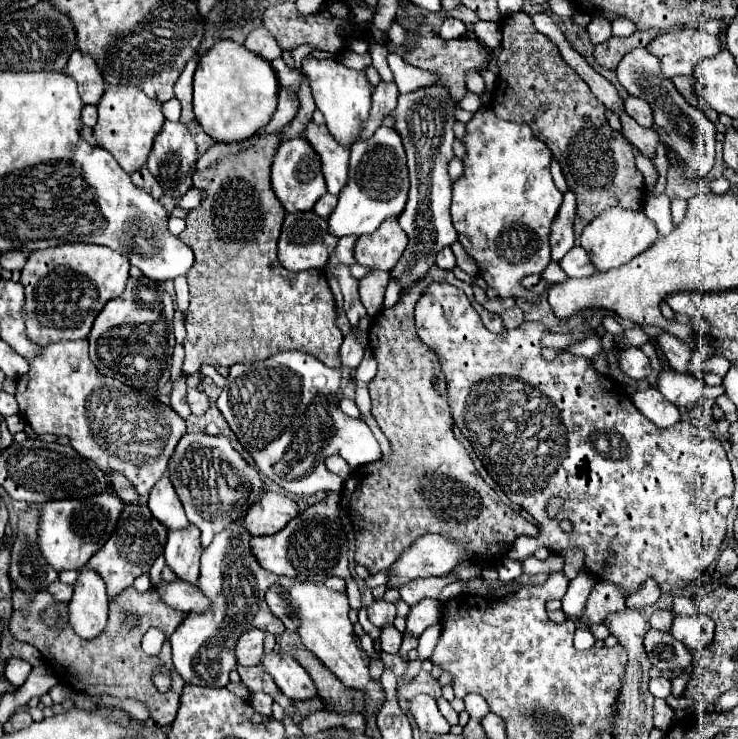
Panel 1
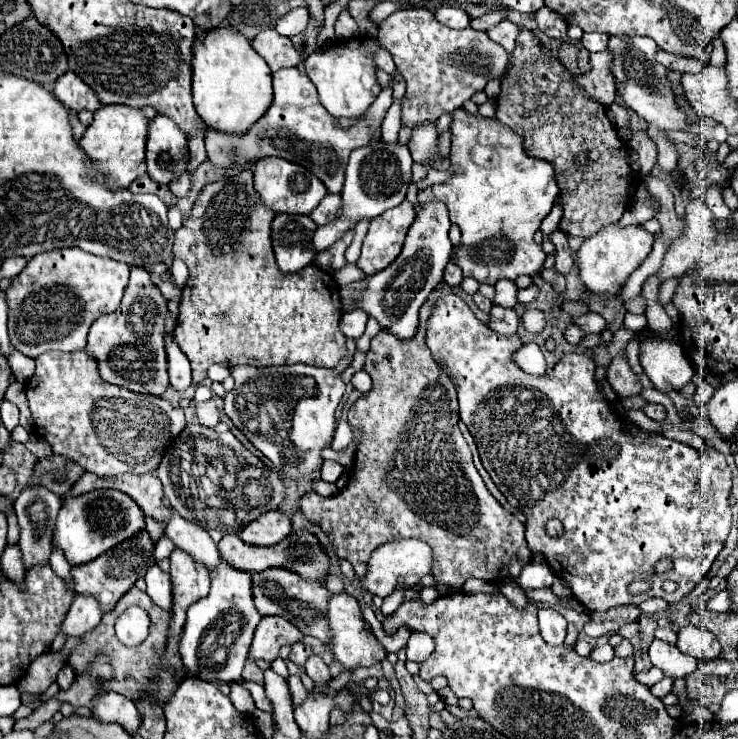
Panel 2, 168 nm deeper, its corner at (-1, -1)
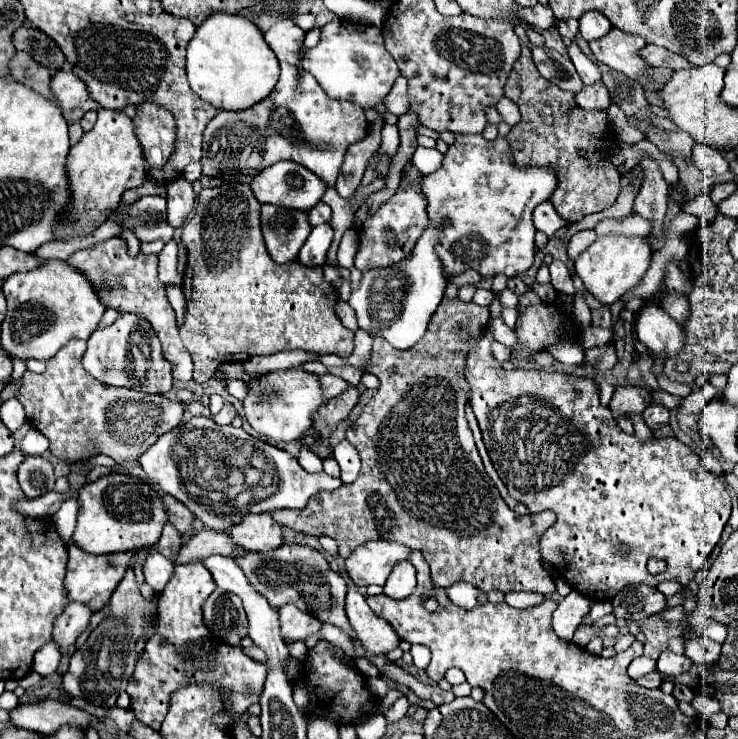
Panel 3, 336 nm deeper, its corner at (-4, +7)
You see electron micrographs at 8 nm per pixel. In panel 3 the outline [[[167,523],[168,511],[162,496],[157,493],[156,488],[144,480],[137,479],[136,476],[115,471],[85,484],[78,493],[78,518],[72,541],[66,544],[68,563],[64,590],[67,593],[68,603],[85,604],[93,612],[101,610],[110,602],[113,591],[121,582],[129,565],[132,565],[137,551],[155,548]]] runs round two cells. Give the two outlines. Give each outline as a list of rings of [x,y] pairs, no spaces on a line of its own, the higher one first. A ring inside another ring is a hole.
[[[115,471],[79,489],[78,518],[72,541],[88,554],[137,553],[155,548],[167,523],[168,511],[157,489],[136,476]]]
[[[69,541],[69,544],[66,545],[68,563],[64,578],[64,590],[67,593],[68,603],[85,604],[89,610],[98,612],[110,602],[113,591],[121,582],[129,565],[132,565],[136,553],[133,551],[96,555],[84,552],[74,544],[74,541]]]

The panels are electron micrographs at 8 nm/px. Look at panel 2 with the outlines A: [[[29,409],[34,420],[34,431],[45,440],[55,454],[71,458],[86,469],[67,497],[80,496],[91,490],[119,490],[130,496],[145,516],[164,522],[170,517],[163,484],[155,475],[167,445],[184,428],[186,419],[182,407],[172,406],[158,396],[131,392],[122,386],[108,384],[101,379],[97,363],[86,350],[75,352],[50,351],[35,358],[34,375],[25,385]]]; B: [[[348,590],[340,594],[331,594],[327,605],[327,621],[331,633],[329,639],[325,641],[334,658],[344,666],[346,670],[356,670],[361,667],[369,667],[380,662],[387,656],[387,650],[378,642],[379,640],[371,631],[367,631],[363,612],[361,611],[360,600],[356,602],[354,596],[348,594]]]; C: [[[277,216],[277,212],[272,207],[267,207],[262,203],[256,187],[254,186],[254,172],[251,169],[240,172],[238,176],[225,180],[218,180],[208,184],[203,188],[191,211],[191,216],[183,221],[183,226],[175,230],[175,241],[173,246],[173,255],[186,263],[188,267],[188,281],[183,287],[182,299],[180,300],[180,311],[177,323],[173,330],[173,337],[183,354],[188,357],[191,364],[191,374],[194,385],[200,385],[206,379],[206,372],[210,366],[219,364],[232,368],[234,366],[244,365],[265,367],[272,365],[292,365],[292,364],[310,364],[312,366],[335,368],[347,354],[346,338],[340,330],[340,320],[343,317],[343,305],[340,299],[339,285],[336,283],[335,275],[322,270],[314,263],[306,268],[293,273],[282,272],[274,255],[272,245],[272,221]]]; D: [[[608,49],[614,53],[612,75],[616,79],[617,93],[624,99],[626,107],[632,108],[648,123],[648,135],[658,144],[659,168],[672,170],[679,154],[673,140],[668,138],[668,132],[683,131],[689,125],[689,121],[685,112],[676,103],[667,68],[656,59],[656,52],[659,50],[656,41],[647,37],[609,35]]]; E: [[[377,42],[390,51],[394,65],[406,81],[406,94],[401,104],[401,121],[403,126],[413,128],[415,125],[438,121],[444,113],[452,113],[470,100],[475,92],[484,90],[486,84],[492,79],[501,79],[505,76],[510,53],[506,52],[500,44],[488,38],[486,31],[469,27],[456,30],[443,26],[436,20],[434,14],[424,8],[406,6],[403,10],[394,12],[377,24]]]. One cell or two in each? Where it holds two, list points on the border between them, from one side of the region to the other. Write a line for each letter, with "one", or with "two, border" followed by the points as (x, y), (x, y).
A: two, border (86, 472), (89, 471), (101, 477), (128, 472), (137, 474), (154, 473)
B: one
C: one
D: one
E: one

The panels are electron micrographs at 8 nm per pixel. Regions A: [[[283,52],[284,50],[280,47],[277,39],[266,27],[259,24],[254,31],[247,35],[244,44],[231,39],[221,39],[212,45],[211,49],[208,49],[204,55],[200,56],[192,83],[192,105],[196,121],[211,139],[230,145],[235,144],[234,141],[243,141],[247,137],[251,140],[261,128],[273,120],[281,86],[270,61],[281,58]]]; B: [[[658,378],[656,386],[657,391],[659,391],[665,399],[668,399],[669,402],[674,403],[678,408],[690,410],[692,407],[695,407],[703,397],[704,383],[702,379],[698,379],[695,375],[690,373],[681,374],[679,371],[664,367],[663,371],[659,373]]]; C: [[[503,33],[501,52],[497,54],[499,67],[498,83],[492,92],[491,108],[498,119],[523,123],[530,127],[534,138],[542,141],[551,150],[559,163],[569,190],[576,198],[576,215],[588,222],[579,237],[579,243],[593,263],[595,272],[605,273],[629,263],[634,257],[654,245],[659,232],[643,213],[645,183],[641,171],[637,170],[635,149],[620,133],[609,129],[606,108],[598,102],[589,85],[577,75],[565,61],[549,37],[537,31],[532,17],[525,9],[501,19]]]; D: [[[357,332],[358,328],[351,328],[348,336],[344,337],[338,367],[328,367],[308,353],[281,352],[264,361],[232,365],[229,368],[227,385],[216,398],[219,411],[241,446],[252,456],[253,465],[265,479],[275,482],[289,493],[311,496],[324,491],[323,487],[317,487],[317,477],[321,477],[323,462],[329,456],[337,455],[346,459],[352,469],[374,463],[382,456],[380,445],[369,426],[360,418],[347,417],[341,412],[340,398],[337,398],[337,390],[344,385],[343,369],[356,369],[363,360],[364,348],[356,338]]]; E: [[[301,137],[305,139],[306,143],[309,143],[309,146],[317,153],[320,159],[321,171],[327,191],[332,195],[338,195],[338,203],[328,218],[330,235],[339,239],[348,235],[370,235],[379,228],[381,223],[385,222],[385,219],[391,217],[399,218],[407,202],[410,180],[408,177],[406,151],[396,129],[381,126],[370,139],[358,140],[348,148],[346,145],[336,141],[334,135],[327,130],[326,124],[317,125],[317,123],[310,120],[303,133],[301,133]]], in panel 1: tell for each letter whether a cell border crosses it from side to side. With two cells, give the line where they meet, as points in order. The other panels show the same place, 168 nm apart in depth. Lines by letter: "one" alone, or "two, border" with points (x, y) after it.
A: two, border (244, 44), (247, 48), (269, 61)
B: one
C: two, border (641, 210), (623, 208), (621, 206), (608, 206), (588, 222)
D: one
E: two, border (350, 148), (347, 178), (338, 195)

